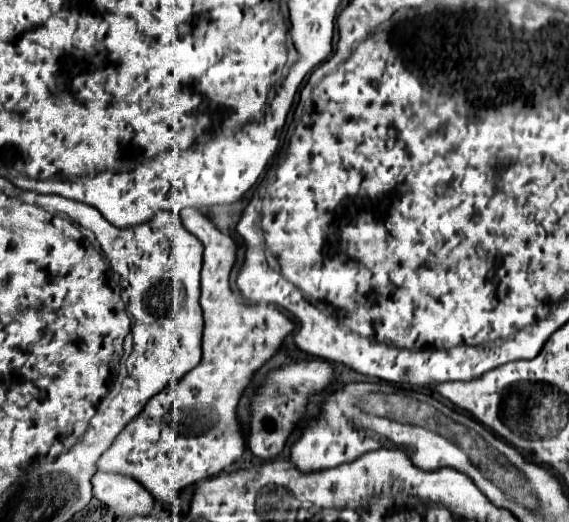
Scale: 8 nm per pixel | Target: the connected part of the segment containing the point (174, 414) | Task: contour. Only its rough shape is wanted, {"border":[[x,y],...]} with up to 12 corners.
{"border":[[197,209],[205,357],[97,461],[161,503],[245,453],[253,375],[295,329],[231,291],[237,245]]}

